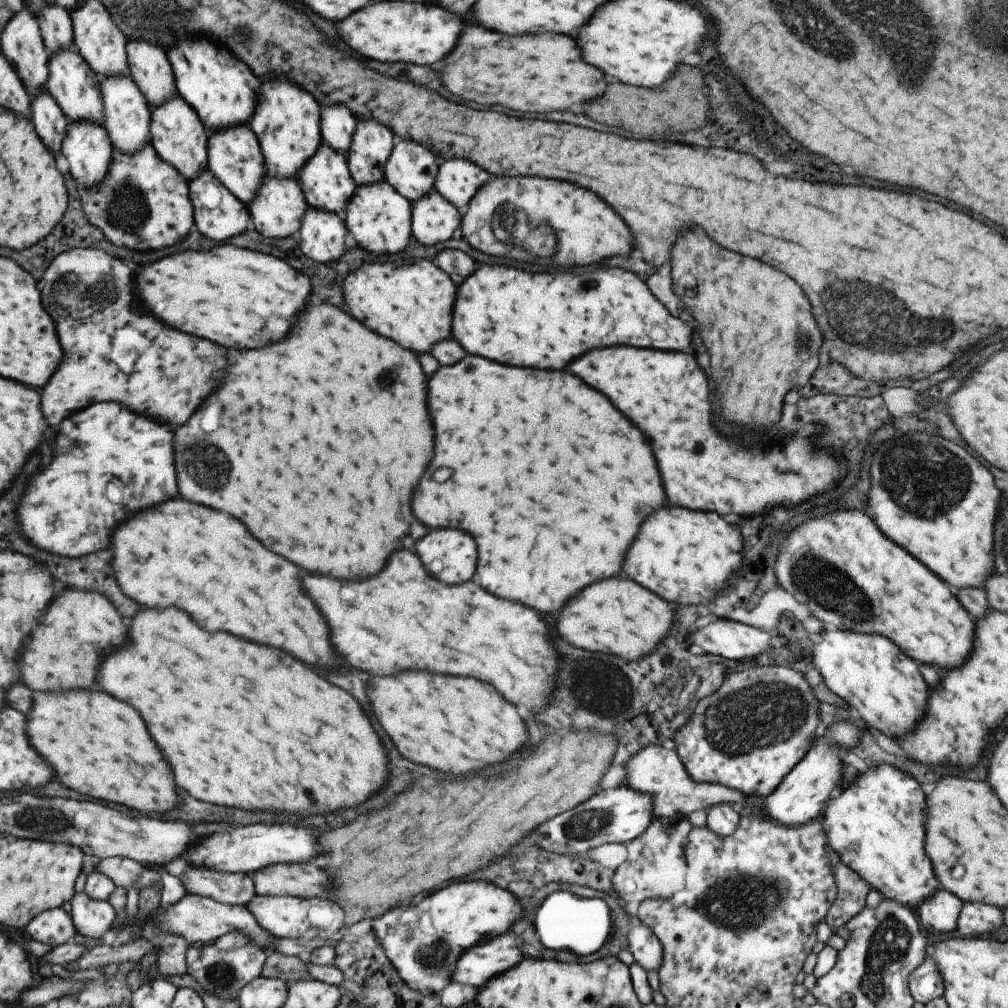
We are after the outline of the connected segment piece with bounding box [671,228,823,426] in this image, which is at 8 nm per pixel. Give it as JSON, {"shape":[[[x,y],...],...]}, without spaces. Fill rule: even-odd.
{"shape":[[[688,228],[688,232],[678,236],[672,246],[671,276],[677,294],[700,324],[702,340],[712,356],[712,380],[716,382],[716,394],[724,400],[720,402],[724,416],[746,426],[772,426],[780,418],[784,394],[794,386],[800,390],[819,363],[818,349],[823,344],[823,334],[812,316],[810,300],[804,296],[802,288],[790,276],[760,260],[720,248],[704,232],[704,228]],[[748,344],[760,344],[758,356]]]}

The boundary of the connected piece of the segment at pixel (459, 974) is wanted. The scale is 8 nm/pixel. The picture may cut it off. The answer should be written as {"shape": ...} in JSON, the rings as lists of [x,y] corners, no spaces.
{"shape":[[[510,934],[470,947],[459,957],[451,983],[483,987],[491,978],[504,974],[522,960],[524,942]]]}

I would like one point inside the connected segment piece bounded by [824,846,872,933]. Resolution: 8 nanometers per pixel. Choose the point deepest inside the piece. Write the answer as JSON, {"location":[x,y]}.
{"location":[852,889]}

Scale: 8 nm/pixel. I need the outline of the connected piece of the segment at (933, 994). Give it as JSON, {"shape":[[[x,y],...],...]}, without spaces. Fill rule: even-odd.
{"shape":[[[932,957],[924,959],[924,962],[911,972],[908,988],[913,999],[924,1004],[943,996],[945,991],[943,978]]]}

